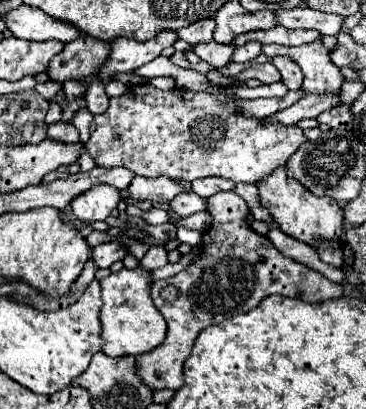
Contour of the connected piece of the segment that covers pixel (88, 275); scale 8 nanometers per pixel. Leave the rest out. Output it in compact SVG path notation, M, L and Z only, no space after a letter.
M88 260L88 262L86 262L86 266L84 266L84 270L82 270L82 274L80 274L80 278L74 282L74 286L72 286L70 294L78 292L78 290L84 290L84 288L94 280L94 272L96 272L96 266L94 266L94 262L92 262L92 260Z

